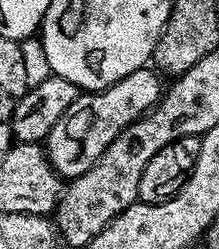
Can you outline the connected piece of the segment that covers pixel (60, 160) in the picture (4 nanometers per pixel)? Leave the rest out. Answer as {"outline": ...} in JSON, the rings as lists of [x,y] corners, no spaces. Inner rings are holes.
{"outline":[[[145,67],[126,75],[126,79],[114,83],[108,89],[84,91],[77,95],[74,103],[70,103],[70,107],[66,107],[66,115],[62,115],[62,119],[58,119],[58,123],[54,123],[54,127],[50,127],[50,135],[46,138],[48,158],[61,178],[71,179],[90,171],[94,167],[94,163],[110,147],[110,143],[114,143],[114,139],[118,139],[118,135],[123,129],[130,127],[130,123],[134,123],[139,117],[144,116],[148,110],[155,109],[162,96],[160,80],[162,80],[161,74],[155,68]]]}

